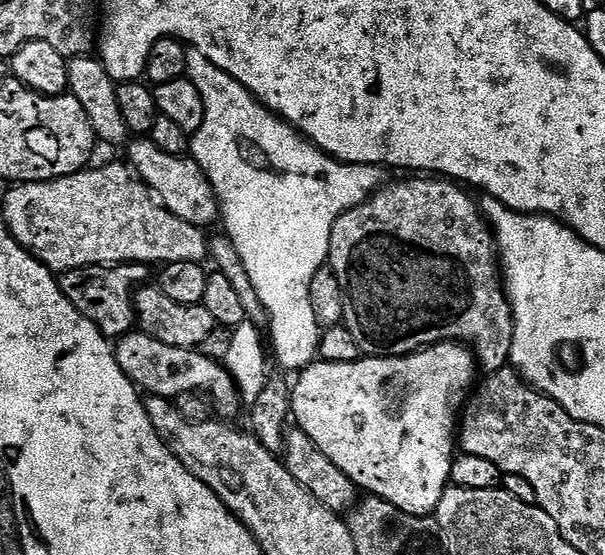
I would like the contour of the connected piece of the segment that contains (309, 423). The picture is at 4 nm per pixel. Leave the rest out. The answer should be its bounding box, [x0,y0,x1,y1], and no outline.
[291,342,479,516]

